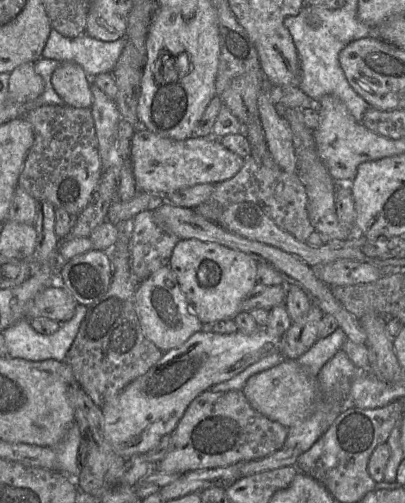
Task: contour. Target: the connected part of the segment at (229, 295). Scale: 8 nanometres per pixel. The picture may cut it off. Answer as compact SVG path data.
M180 239L169 266L176 274L181 290L203 324L234 320L241 304L257 283L258 262L246 253L216 242Z

